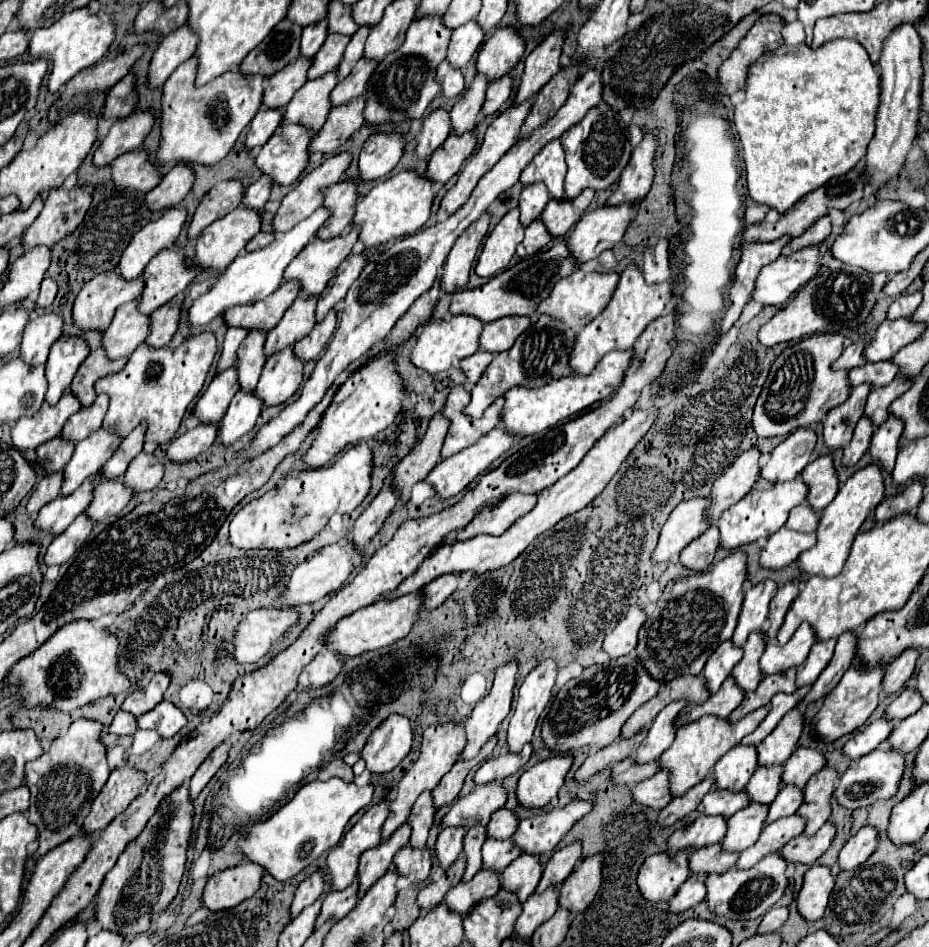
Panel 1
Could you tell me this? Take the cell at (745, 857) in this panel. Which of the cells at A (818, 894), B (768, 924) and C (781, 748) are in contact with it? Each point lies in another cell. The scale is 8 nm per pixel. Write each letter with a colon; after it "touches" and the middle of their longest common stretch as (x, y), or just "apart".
A: apart
B: apart
C: apart

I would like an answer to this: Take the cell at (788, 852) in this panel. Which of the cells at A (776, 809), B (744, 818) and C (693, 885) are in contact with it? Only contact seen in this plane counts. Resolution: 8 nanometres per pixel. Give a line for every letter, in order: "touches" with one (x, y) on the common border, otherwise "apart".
A: apart
B: apart
C: apart

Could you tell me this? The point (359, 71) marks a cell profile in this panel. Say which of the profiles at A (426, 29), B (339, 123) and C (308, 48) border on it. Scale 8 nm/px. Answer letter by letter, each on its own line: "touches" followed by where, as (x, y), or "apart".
A: touches (369, 78)
B: touches (347, 102)
C: apart

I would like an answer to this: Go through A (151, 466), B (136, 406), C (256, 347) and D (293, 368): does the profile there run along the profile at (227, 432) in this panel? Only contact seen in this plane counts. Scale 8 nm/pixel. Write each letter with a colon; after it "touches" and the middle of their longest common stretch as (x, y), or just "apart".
A: apart
B: apart
C: touches (245, 392)
D: touches (258, 399)

